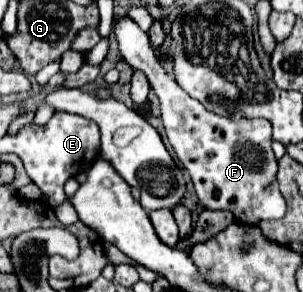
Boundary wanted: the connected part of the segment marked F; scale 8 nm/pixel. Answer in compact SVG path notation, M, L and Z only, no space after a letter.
M121 18L115 26L115 36L119 42L119 50L125 58L125 62L131 68L139 68L147 74L159 102L161 102L161 114L163 114L163 124L165 124L165 132L167 138L179 158L179 162L185 166L185 170L189 172L197 198L199 202L207 208L207 210L229 210L233 212L235 220L241 224L259 224L261 220L277 220L285 216L287 204L279 192L279 184L277 184L277 158L271 150L271 122L267 122L265 118L225 118L219 116L215 112L209 112L201 106L201 102L197 102L195 98L191 98L177 82L175 78L165 70L165 66L161 64L161 60L157 58L147 32L143 32L131 18Z

